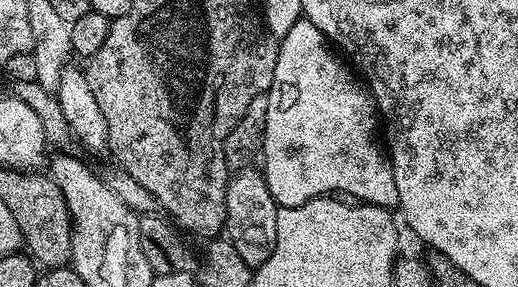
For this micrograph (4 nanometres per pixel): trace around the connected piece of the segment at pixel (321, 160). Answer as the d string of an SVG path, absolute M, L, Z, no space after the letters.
M297 20L290 27L289 33L278 42L278 47L273 83L265 94L267 110L261 154L261 172L275 204L288 209L311 201L314 197L332 195L336 191L350 191L361 203L394 210L399 203L397 179L393 179L388 150L384 142L383 145L379 142L381 117L366 84L335 58L336 50L312 21Z

